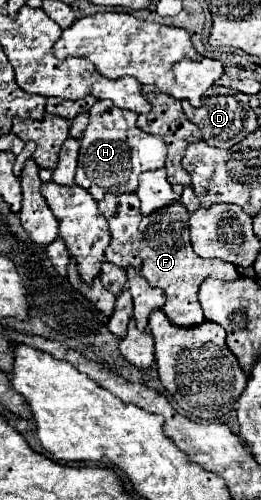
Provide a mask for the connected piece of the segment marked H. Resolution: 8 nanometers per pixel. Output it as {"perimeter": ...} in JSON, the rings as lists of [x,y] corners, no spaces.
{"perimeter":[[[97,100],[89,110],[89,124],[81,138],[75,184],[85,188],[95,200],[101,200],[107,192],[135,192],[141,172],[155,170],[165,164],[167,144],[159,140],[159,136],[139,130],[135,120],[135,112],[117,108],[111,100]]]}

